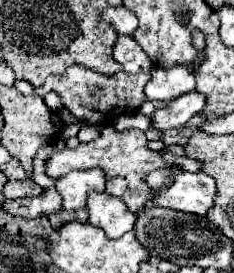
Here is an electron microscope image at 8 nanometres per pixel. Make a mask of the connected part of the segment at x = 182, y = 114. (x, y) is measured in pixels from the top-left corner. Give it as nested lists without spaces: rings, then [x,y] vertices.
[[[187,92],[175,100],[171,100],[165,108],[155,110],[153,126],[157,130],[183,126],[189,118],[205,112],[205,96],[197,92]]]

